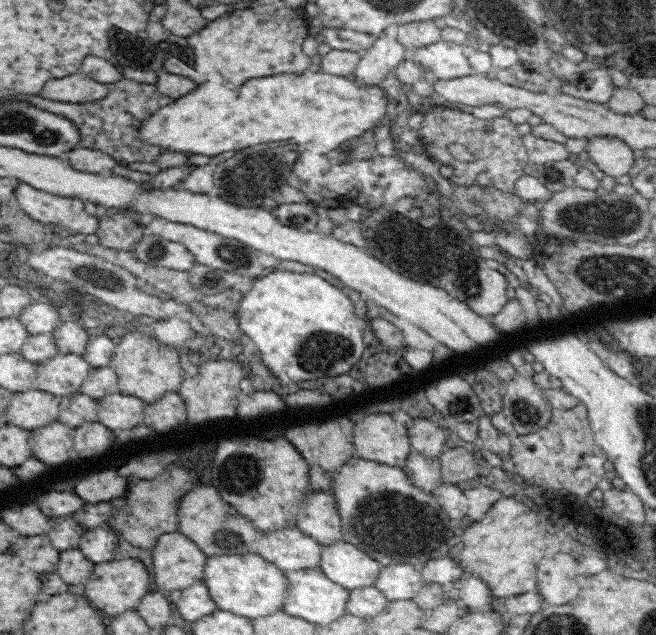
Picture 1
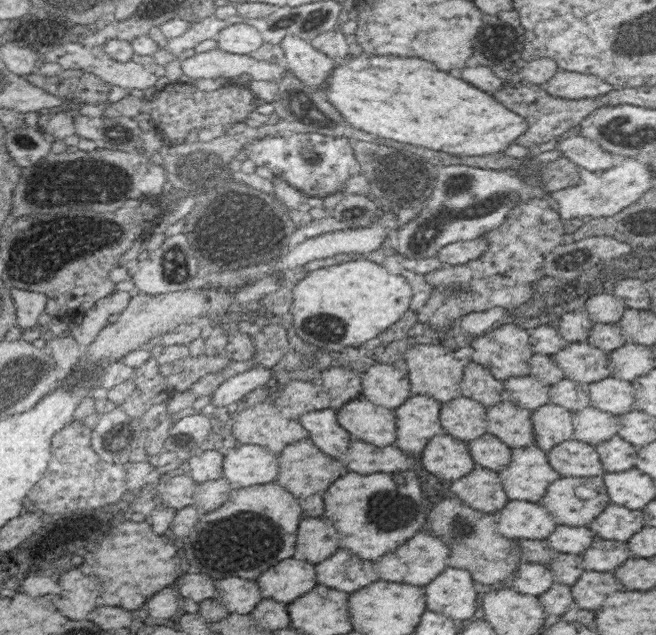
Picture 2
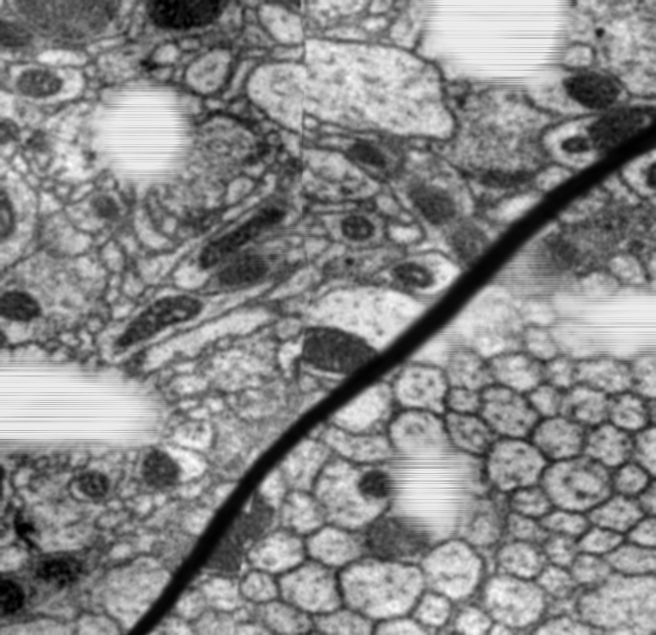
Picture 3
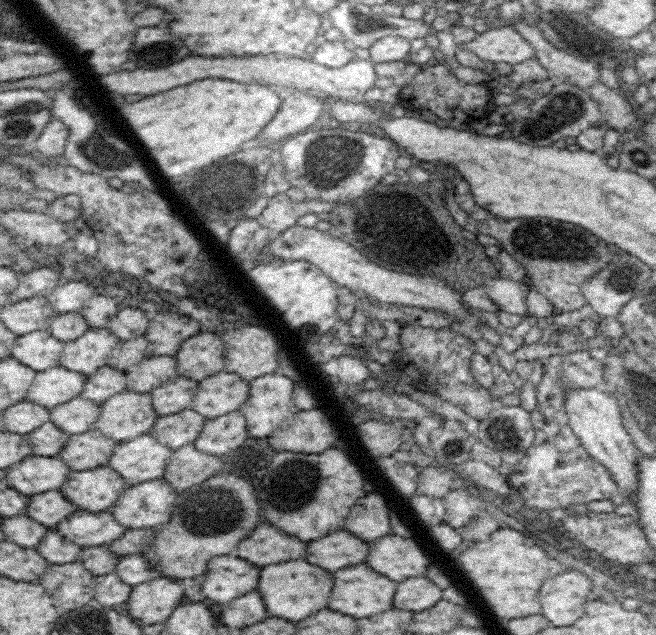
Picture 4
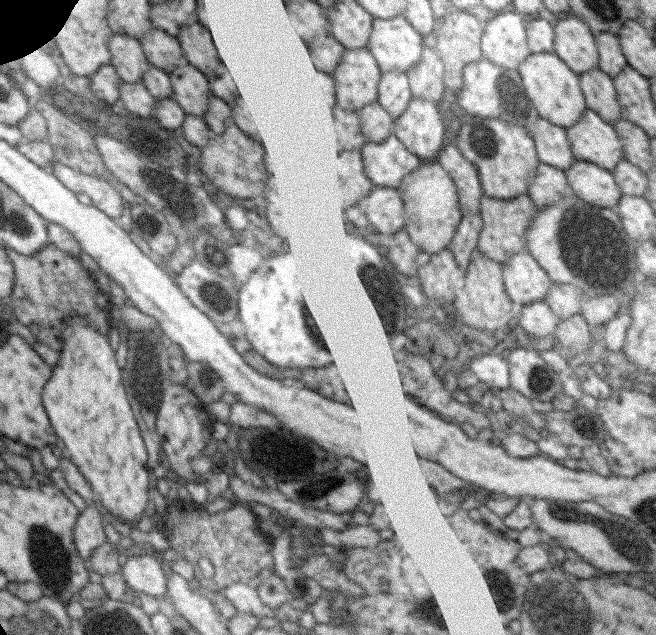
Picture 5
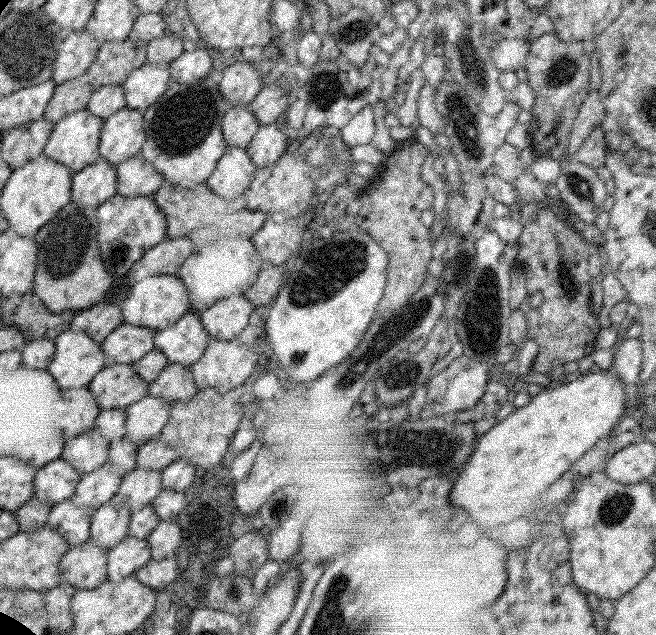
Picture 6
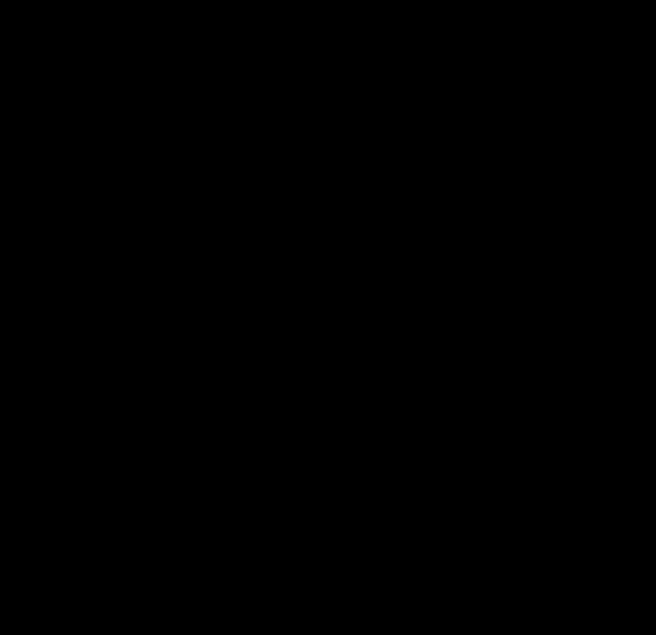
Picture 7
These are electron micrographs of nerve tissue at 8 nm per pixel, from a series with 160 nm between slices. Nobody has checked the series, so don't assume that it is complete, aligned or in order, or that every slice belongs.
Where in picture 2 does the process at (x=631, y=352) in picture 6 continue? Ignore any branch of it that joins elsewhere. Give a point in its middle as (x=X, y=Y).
(x=238, y=39)

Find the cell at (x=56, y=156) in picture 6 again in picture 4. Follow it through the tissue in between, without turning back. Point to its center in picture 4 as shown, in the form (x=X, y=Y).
(x=356, y=592)

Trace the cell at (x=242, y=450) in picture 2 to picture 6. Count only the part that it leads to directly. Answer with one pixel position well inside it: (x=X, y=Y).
(x=232, y=173)

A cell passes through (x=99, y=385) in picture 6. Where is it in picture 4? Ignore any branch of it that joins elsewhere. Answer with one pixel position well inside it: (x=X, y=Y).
(x=176, y=395)

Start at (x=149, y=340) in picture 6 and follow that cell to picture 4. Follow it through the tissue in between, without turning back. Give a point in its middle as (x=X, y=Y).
(x=179, y=429)

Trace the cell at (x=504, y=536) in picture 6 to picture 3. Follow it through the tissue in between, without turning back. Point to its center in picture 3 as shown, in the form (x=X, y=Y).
(x=406, y=31)

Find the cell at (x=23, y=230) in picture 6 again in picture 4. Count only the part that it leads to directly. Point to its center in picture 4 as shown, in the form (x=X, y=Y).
(x=293, y=591)

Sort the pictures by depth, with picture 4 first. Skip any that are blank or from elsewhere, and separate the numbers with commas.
4, 2, 1, 5, 3, 6

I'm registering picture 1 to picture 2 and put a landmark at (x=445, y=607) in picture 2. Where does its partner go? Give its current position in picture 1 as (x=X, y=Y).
(x=189, y=575)

